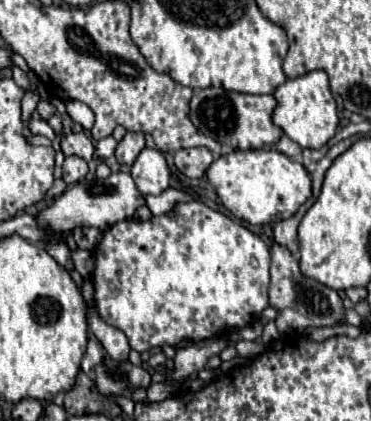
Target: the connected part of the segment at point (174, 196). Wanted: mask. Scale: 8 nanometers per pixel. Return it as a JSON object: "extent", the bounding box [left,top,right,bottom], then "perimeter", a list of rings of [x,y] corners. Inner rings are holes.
{"extent":[145,187,193,215],"perimeter":[[[169,187],[161,195],[157,195],[157,197],[149,195],[145,199],[147,199],[147,205],[149,205],[149,209],[151,209],[153,215],[163,215],[163,213],[171,211],[179,201],[193,201],[193,195],[189,191],[185,191],[185,189],[173,189],[173,187]]]}

